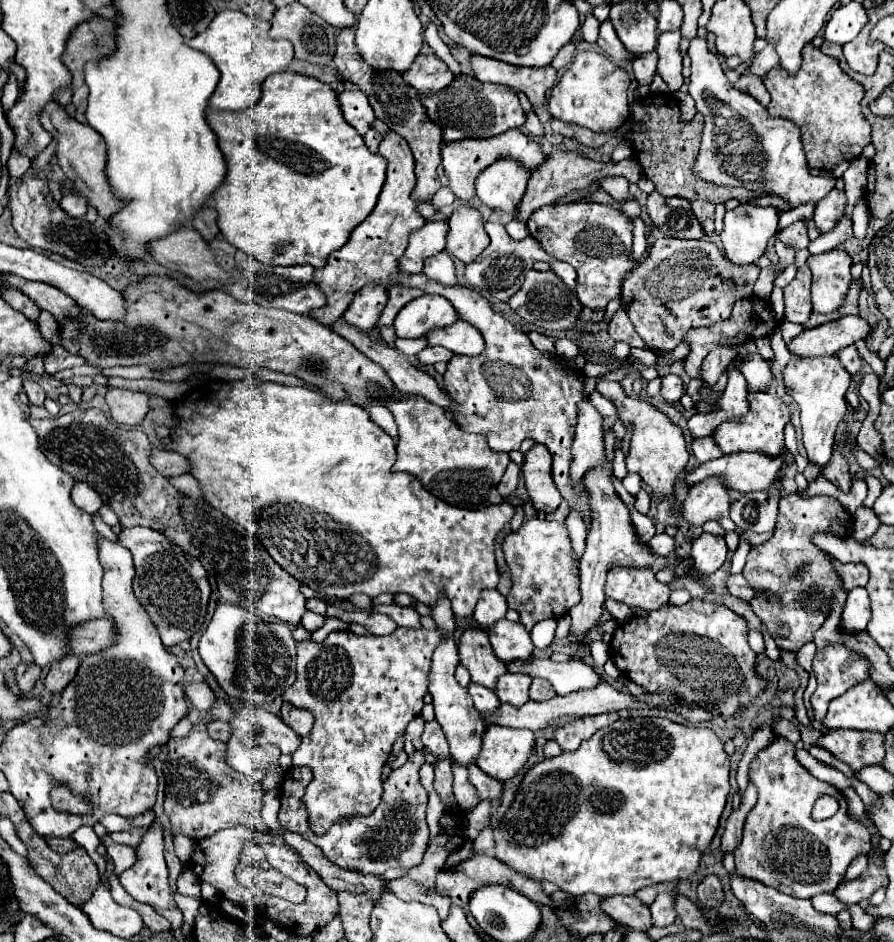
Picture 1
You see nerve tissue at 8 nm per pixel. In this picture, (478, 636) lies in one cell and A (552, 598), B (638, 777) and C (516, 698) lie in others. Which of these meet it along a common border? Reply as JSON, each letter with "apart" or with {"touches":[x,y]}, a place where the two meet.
{"A":"apart","B":"apart","C":{"touches":[499,678]}}

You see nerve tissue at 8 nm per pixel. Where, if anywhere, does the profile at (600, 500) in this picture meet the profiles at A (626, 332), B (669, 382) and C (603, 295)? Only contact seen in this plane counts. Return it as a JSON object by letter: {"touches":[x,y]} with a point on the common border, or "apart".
{"A":"apart","B":"apart","C":"apart"}

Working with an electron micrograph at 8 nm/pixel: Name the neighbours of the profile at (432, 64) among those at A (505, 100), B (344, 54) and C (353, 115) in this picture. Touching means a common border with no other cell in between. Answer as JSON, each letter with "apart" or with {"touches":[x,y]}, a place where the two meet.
{"A":{"touches":[438,90]},"B":{"touches":[410,85]},"C":"apart"}

